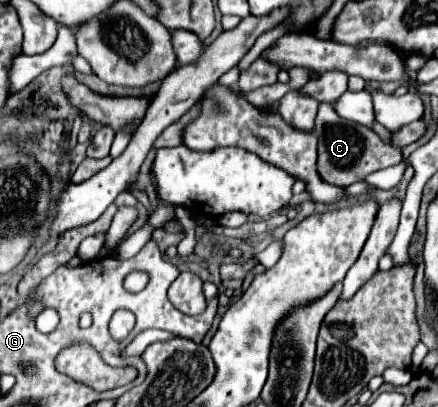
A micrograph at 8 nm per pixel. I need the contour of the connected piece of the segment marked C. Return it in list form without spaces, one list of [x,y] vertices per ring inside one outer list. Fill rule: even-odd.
[[[320,104],[314,132],[318,136],[318,172],[326,182],[330,182],[334,186],[346,188],[354,182],[364,180],[368,174],[372,174],[376,170],[402,162],[400,148],[384,144],[374,130],[370,130],[362,124],[346,122],[344,118],[340,118],[334,112],[332,104]]]

